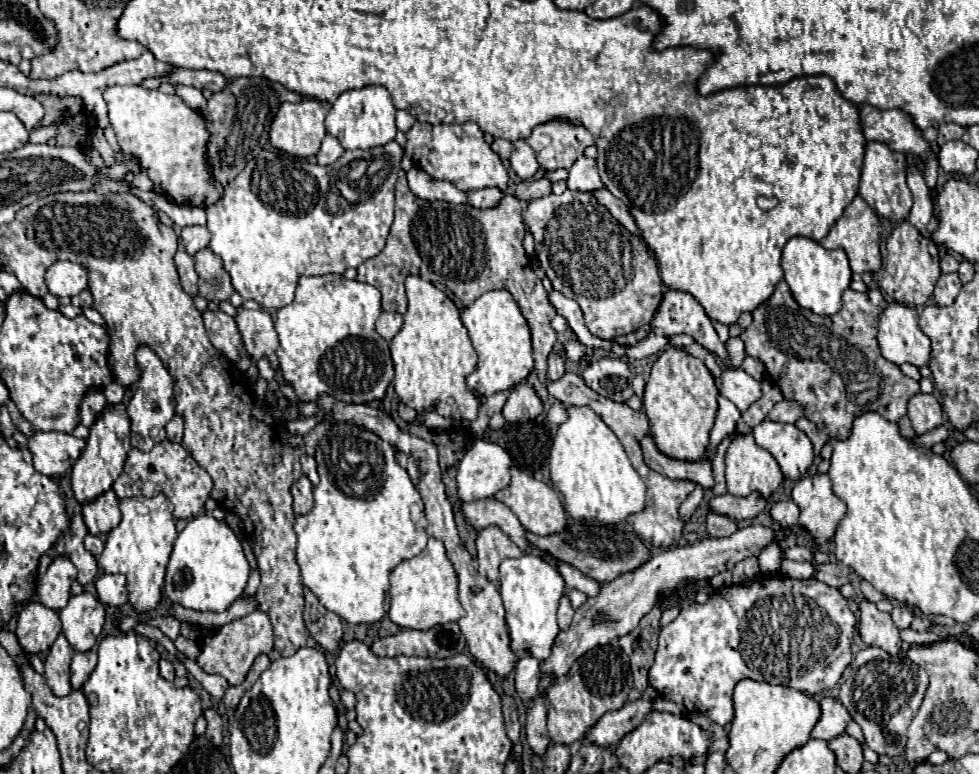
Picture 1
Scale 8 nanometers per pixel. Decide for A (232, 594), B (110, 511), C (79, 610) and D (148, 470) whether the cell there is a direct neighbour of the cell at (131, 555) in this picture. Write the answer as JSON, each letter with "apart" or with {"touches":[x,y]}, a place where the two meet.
{"A":{"touches":[167,563]},"B":{"touches":[119,520]},"C":"apart","D":{"touches":[152,497]}}

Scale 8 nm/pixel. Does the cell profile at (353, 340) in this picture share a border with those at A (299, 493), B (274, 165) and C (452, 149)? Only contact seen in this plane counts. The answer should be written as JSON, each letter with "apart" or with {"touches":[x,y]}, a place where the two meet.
{"A":"apart","B":{"touches":[299,280]},"C":"apart"}

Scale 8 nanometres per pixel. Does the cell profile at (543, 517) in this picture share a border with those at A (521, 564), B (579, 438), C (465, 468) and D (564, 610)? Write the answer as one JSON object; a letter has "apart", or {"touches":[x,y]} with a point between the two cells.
{"A":"apart","B":{"touches":[561,498]},"C":{"touches":[509,482]},"D":"apart"}

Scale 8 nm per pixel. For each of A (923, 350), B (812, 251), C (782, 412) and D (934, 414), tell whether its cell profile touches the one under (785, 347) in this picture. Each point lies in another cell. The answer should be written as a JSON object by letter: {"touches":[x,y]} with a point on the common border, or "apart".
{"A":{"touches":[878,343]},"B":{"touches":[810,309]},"C":{"touches":[797,403]},"D":{"touches":[909,400]}}

